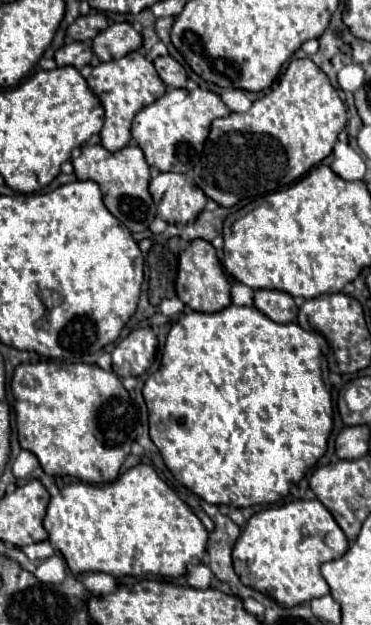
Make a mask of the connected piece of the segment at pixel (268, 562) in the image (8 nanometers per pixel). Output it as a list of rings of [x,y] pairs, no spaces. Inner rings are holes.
[[[295,500],[249,518],[235,544],[233,566],[245,586],[267,594],[281,606],[293,606],[329,594],[319,568],[323,562],[341,558],[347,546],[347,536],[319,500]]]

